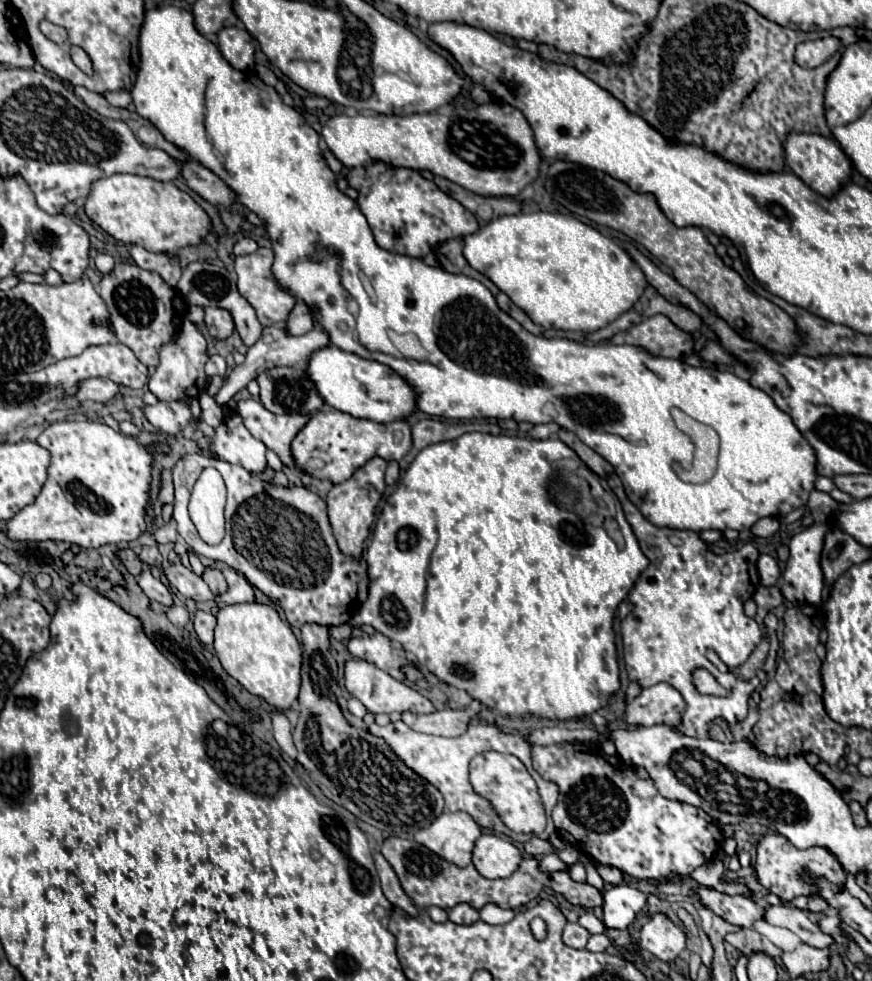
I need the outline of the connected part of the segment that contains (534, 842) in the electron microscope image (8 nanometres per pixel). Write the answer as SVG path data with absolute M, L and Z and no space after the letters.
M533 837L531 841L525 843L525 851L533 857L541 857L541 855L547 855L547 853L553 853L555 847L549 843L549 841L543 841L539 837Z

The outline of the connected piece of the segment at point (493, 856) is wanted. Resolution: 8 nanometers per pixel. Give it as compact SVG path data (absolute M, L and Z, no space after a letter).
M483 833L475 841L473 865L487 879L509 877L519 867L521 859L521 851L497 835Z

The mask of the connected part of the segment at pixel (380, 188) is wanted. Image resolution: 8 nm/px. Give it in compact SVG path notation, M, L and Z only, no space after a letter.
M377 161L369 167L351 169L347 173L347 183L359 191L359 211L367 217L367 223L381 249L423 259L439 243L455 237L463 239L479 231L475 215L457 199L443 193L433 181L427 181L419 171L391 167Z

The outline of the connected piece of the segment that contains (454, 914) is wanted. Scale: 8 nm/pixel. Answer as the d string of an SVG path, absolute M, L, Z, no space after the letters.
M459 903L459 905L451 907L451 909L447 911L447 915L449 915L449 919L451 919L453 923L461 923L461 925L471 925L471 923L475 923L475 921L479 919L479 911L473 909L473 907L467 905L467 903Z

